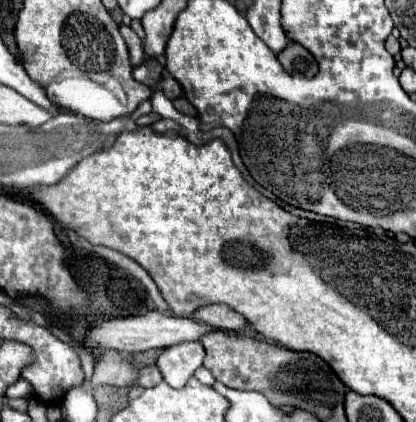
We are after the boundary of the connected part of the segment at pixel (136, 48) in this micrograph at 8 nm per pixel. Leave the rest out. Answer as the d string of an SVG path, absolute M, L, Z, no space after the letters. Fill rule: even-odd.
M120 26L120 34L124 36L126 44L128 44L128 52L130 52L130 62L132 66L140 66L142 60L144 60L144 50L142 50L142 42L140 38L136 36L136 32L130 28L130 26Z

